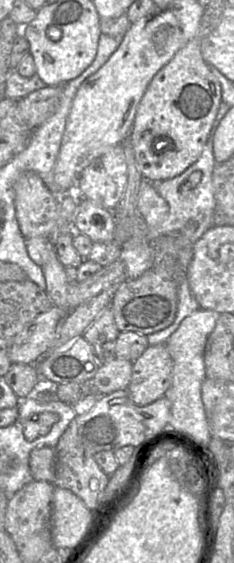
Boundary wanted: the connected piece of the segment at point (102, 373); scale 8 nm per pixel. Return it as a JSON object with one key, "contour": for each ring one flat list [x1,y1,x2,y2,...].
{"contour":[[114,358,102,363,90,382,92,394,108,395,128,387,132,375,133,362]]}

